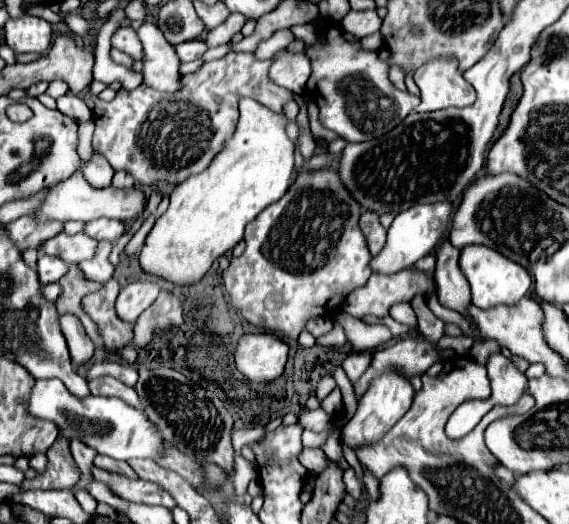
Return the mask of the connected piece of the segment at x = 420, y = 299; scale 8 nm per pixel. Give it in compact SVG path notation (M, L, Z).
M415 295L411 301L411 307L417 315L417 323L419 323L419 331L433 343L437 343L443 333L445 333L445 323L427 307L425 297L423 295Z

